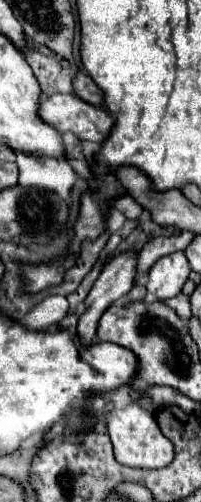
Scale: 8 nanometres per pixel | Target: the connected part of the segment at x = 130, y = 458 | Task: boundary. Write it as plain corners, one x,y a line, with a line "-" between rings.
137,403
127,405
125,409
113,409
107,421
107,431
113,443
115,459
121,465
137,469
161,469
173,461
173,443
161,433
157,421
147,411
139,409

